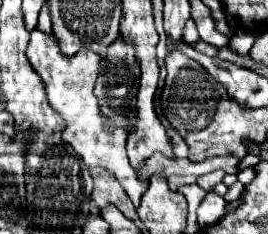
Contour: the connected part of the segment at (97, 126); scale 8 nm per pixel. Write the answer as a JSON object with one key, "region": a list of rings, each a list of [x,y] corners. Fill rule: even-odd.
{"region":[[[40,28],[32,30],[30,44],[26,48],[26,56],[32,64],[32,68],[42,76],[50,104],[62,114],[62,118],[66,122],[66,128],[62,134],[64,140],[68,144],[72,144],[72,148],[84,160],[86,166],[104,166],[106,170],[110,170],[122,182],[122,186],[124,186],[126,194],[132,198],[134,206],[138,206],[142,192],[146,192],[148,178],[160,170],[165,170],[166,177],[171,175],[202,176],[202,174],[208,174],[208,172],[218,170],[218,168],[226,170],[226,174],[236,174],[238,158],[232,158],[232,156],[230,158],[228,156],[226,158],[210,158],[204,162],[191,162],[188,158],[166,158],[159,152],[146,161],[140,172],[134,172],[127,155],[128,133],[123,128],[110,128],[112,124],[102,114],[102,110],[98,106],[98,98],[94,96],[94,84],[96,84],[100,70],[104,68],[106,58],[100,54],[92,54],[88,50],[80,50],[78,54],[72,54],[72,56],[62,54],[58,38],[54,36],[54,32],[46,34]]]}

